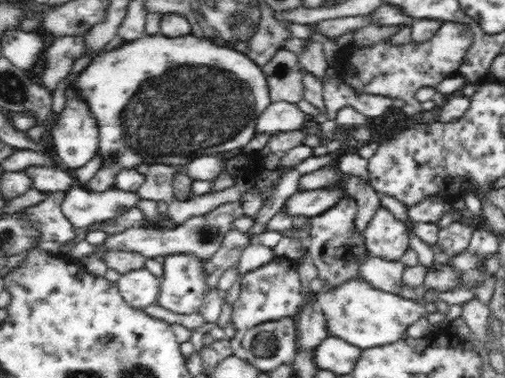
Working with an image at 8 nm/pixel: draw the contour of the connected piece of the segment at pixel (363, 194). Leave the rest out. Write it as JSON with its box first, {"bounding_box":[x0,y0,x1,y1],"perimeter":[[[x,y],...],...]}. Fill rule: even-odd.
{"bounding_box":[344,176,380,234],"perimeter":[[[344,176],[344,180],[347,185],[345,189],[350,192],[350,196],[357,204],[357,214],[352,218],[350,224],[350,234],[362,234],[368,220],[380,206],[379,196],[370,183],[363,183],[347,176]]]}

